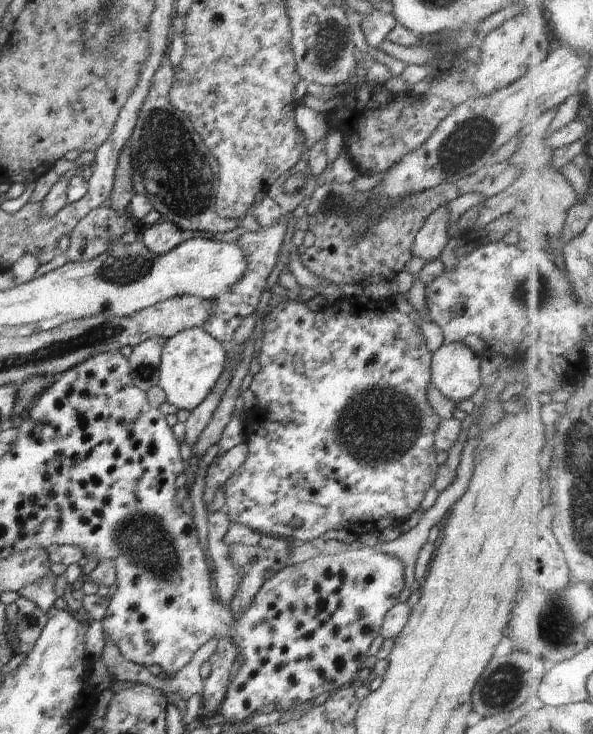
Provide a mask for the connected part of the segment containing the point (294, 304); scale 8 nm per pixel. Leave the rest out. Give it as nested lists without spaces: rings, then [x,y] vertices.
[[[365,293],[351,297],[342,296],[334,301],[333,305],[328,308],[323,306],[319,311],[312,311],[307,303],[300,299],[295,301],[295,297],[287,298],[278,303],[267,316],[263,316],[263,319],[262,346],[255,355],[262,367],[253,376],[249,386],[258,403],[246,412],[243,430],[243,441],[248,445],[249,451],[242,466],[223,486],[225,509],[230,520],[248,526],[261,536],[285,538],[288,542],[303,542],[321,537],[328,530],[349,530],[354,526],[370,526],[366,530],[380,534],[386,527],[394,527],[400,524],[400,520],[418,511],[426,492],[433,487],[439,469],[434,435],[443,419],[434,412],[427,399],[428,387],[432,382],[433,353],[426,347],[417,316],[397,309],[393,298],[373,300]]]

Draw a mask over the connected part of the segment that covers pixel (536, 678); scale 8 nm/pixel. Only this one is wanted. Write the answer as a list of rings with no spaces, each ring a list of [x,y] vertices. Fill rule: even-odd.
[[[508,649],[510,654],[494,656],[488,663],[483,675],[478,679],[471,692],[473,710],[480,716],[491,717],[498,713],[507,713],[527,700],[532,700],[532,685],[540,686],[550,671],[550,664],[541,654],[526,654]]]

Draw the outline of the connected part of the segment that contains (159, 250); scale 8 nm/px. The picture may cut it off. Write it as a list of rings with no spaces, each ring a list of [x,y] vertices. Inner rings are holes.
[[[160,220],[143,230],[142,243],[157,255],[170,252],[181,242],[182,230],[166,220]]]

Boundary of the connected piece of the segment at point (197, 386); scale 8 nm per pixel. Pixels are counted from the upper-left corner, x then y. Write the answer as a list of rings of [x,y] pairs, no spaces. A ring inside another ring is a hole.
[[[192,327],[167,339],[162,349],[159,364],[158,385],[165,392],[166,401],[179,410],[194,410],[212,392],[216,382],[223,375],[227,362],[227,345],[202,327]]]

